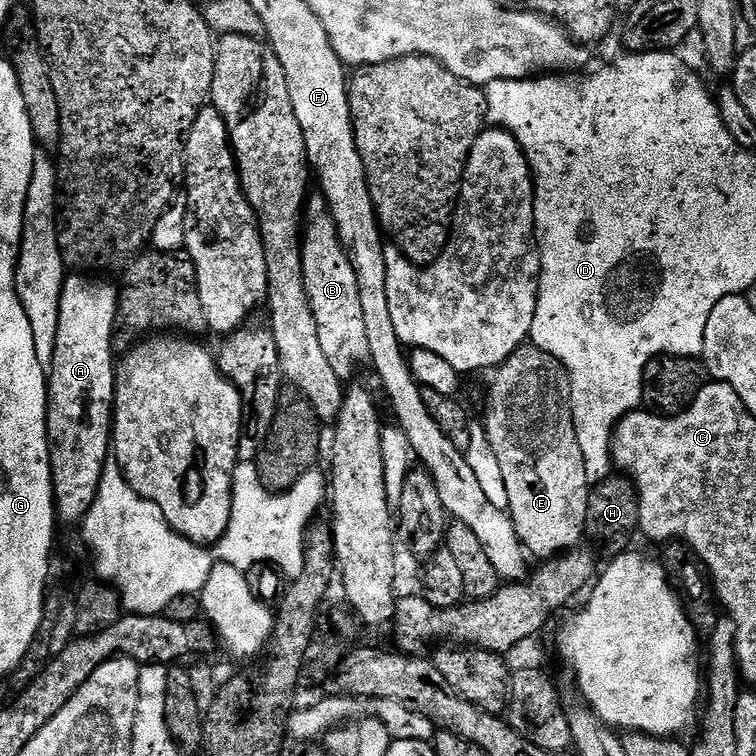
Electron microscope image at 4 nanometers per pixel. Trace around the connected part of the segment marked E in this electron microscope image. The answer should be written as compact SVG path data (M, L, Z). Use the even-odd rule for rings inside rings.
M521 346L491 376L492 385L488 388L482 423L488 436L488 450L494 467L502 474L506 511L525 549L533 557L540 556L541 561L551 560L553 556L577 547L586 536L584 523L590 485L572 417L572 383L564 368L564 361L535 346Z

